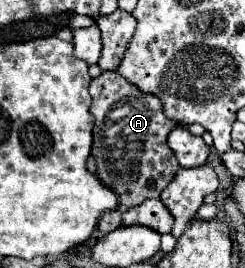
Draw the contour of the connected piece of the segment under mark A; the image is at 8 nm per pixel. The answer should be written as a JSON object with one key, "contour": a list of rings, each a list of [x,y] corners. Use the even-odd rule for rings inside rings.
{"contour":[[[102,72],[90,84],[94,116],[92,154],[98,162],[98,178],[118,194],[118,208],[102,214],[98,228],[112,232],[120,226],[120,216],[148,198],[160,198],[168,182],[174,180],[180,164],[168,146],[168,134],[178,126],[166,118],[160,98],[138,90],[138,86],[120,78],[118,72]]]}

